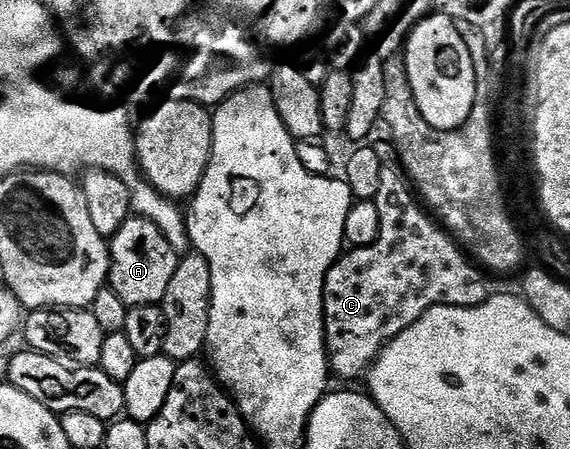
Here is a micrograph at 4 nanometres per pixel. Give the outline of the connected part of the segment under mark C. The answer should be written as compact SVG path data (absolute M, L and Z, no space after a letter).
M385 167L382 171L382 184L378 187L375 200L380 220L378 239L361 249L349 248L332 264L324 280L324 346L328 352L328 368L335 376L337 373L348 381L355 377L363 378L380 358L380 352L388 346L389 341L418 323L418 319L422 319L428 309L436 305L478 307L490 296L488 285L484 282L485 274L465 256L461 246L425 212L401 170L396 169Z

